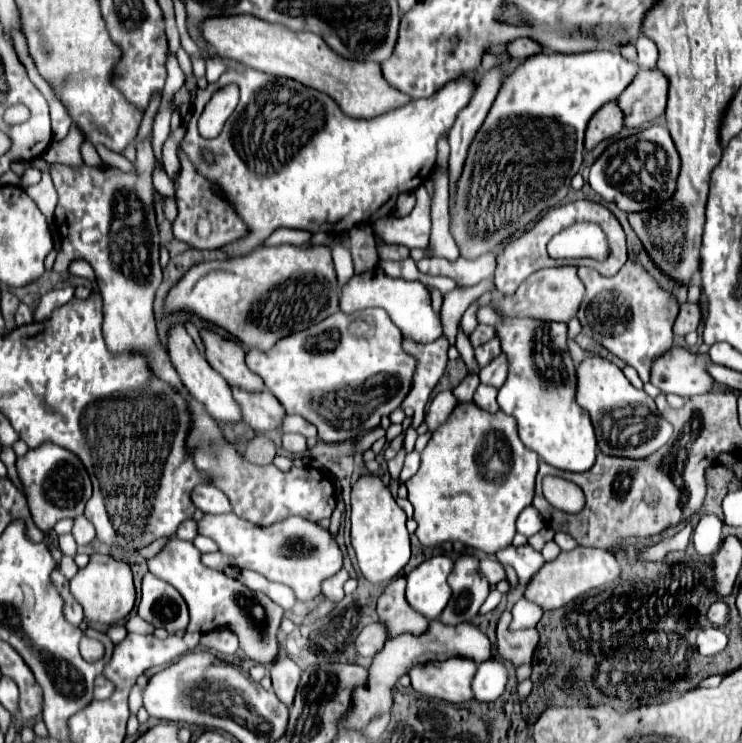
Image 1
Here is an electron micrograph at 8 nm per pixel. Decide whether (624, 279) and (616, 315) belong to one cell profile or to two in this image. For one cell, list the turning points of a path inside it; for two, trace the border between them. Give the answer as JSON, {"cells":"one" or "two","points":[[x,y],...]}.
{"cells":"one","points":[[621,297]]}

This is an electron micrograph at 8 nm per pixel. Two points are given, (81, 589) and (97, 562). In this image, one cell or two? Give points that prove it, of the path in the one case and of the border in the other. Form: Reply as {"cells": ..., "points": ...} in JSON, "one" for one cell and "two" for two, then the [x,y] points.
{"cells":"one","points":[[89,576]]}

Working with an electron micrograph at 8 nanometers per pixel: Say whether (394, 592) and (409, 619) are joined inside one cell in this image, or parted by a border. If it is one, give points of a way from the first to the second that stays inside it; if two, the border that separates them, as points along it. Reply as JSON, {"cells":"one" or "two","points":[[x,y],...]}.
{"cells":"one","points":[[400,605]]}

